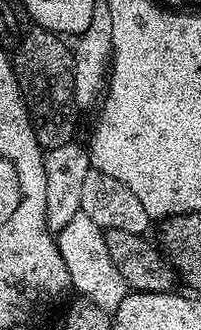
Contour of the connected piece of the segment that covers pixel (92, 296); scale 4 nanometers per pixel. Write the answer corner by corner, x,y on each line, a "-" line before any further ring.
85,212
74,214
70,222
57,233
57,244
63,261
66,262
69,283
80,292
83,299
91,300
92,304
107,312
114,312
121,304
122,298
129,292
128,284
118,273
110,258
109,248
105,242
105,231
96,222
91,221

